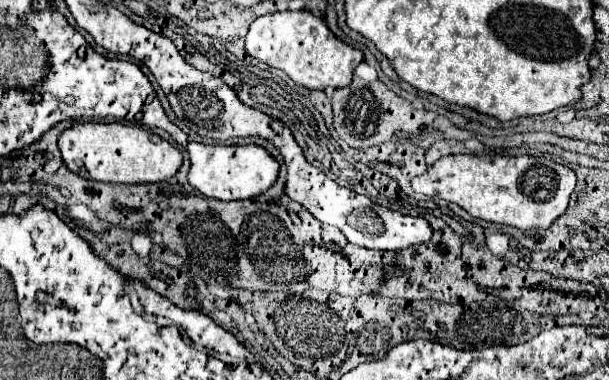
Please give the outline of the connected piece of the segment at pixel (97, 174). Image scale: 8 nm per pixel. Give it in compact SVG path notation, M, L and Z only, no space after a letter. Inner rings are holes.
M75 122L73 128L65 130L59 136L59 150L63 156L65 166L75 172L81 178L87 180L95 180L95 182L105 182L105 184L159 184L159 182L167 182L169 178L173 178L179 168L181 168L181 152L167 140L163 140L161 136L157 136L151 130L141 130L141 128L131 128L131 126L123 126L123 124L81 124Z

